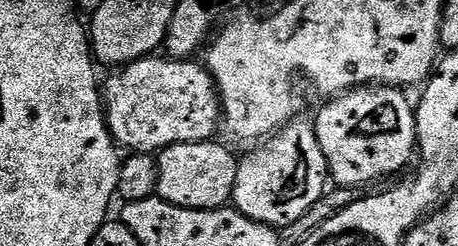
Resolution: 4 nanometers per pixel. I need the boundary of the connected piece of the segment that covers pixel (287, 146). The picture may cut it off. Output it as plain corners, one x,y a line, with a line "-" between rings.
295,117
239,161
233,209
265,226
283,228
299,220
328,190
324,152
316,140
313,121

